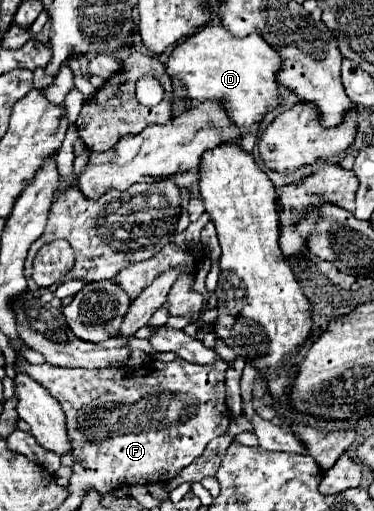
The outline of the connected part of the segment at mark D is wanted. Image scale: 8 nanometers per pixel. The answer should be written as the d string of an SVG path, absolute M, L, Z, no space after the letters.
M207 24L199 28L191 38L185 38L173 48L165 64L165 72L169 74L169 78L181 82L185 94L193 102L223 102L231 120L243 130L241 148L245 152L251 152L263 116L279 104L275 78L275 74L279 72L279 62L279 54L259 34L235 38L223 26Z

